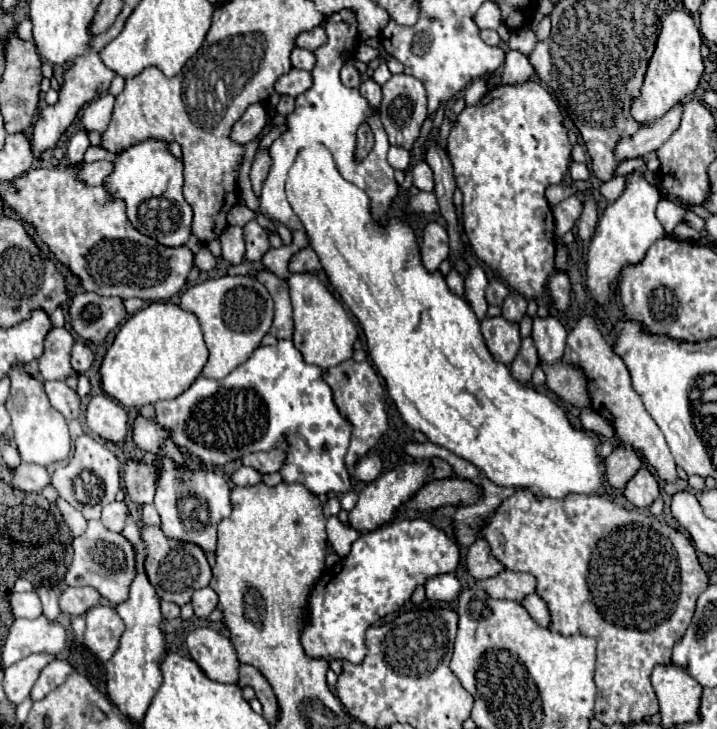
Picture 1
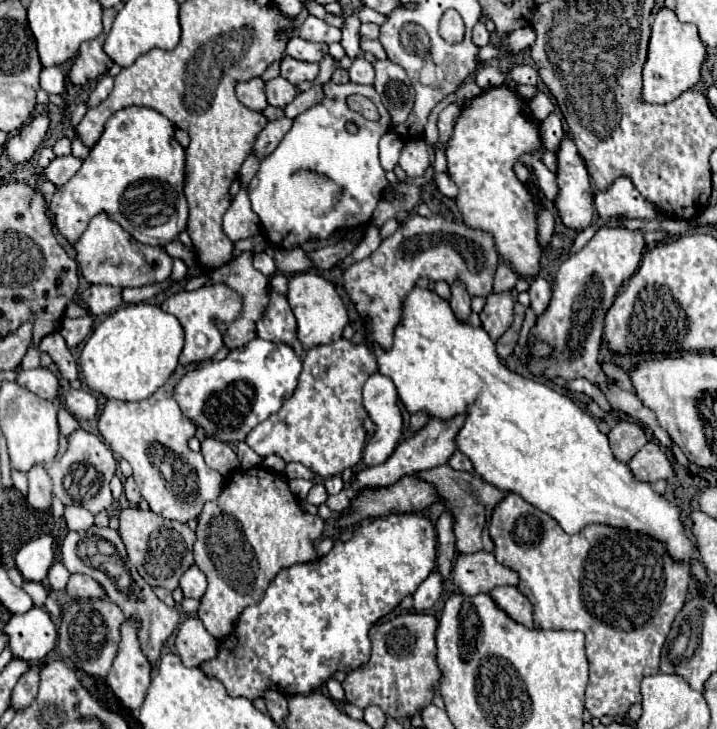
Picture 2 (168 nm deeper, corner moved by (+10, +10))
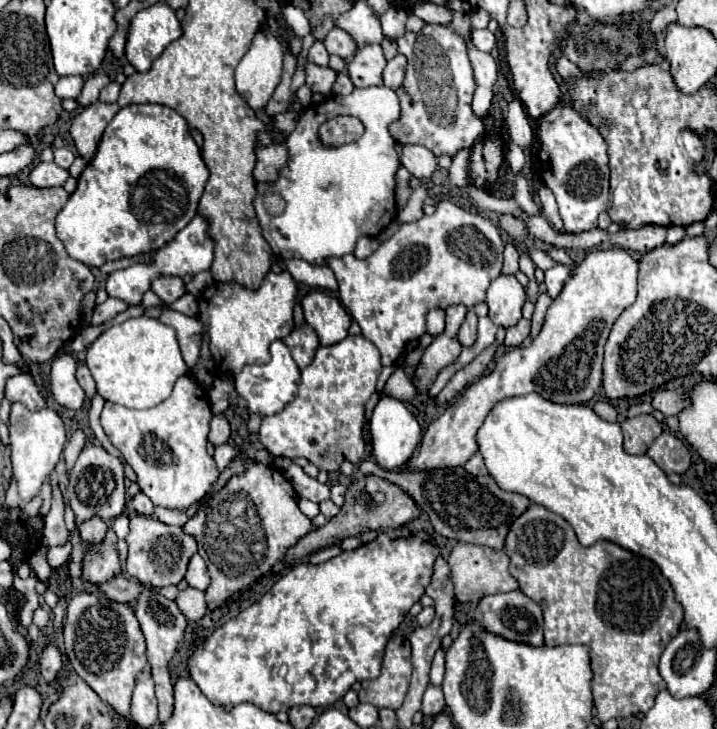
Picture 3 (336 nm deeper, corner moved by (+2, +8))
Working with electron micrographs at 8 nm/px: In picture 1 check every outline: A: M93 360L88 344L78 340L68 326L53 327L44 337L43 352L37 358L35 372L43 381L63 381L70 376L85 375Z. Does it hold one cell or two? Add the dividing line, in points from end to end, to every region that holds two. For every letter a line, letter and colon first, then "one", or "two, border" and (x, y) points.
A: two, border (77, 339), (72, 344), (69, 352), (69, 362), (77, 374)

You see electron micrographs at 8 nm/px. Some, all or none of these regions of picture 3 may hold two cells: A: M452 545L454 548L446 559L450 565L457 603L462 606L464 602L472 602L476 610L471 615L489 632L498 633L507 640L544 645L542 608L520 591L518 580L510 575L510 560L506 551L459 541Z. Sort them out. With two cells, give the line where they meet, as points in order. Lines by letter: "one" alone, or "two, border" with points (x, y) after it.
A: two, border (518, 589), (487, 594), (473, 604)

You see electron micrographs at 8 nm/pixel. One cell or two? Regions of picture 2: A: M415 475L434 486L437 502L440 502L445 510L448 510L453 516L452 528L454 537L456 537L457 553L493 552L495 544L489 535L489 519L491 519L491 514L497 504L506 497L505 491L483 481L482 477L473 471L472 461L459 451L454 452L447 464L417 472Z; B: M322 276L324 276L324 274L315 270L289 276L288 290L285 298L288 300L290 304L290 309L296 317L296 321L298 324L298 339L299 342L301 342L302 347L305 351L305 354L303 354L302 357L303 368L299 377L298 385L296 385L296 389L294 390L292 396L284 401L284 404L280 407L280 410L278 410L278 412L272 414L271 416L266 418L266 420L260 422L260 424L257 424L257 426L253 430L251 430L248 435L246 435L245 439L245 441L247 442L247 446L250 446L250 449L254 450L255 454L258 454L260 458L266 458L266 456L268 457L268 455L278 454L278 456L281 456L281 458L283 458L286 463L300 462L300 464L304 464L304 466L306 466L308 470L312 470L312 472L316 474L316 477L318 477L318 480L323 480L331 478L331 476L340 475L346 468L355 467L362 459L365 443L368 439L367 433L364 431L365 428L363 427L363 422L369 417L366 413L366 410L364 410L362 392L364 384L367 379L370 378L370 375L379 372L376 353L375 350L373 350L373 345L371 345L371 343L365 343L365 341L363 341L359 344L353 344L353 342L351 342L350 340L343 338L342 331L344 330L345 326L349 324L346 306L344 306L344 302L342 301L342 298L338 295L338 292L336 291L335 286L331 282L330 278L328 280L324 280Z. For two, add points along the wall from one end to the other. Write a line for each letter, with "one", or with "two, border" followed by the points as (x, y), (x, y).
A: two, border (447, 464), (455, 469), (473, 472)
B: two, border (342, 338), (340, 337), (330, 343), (314, 345), (305, 351)

